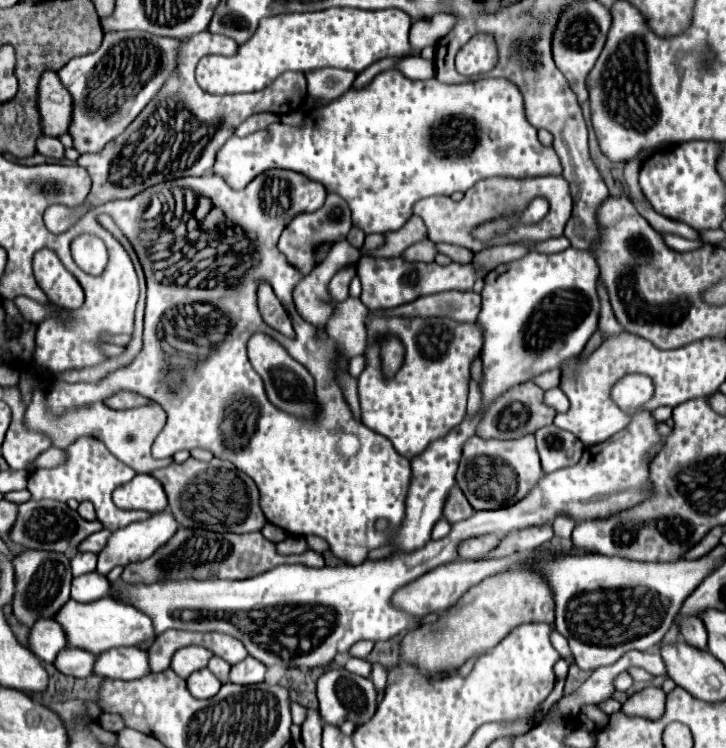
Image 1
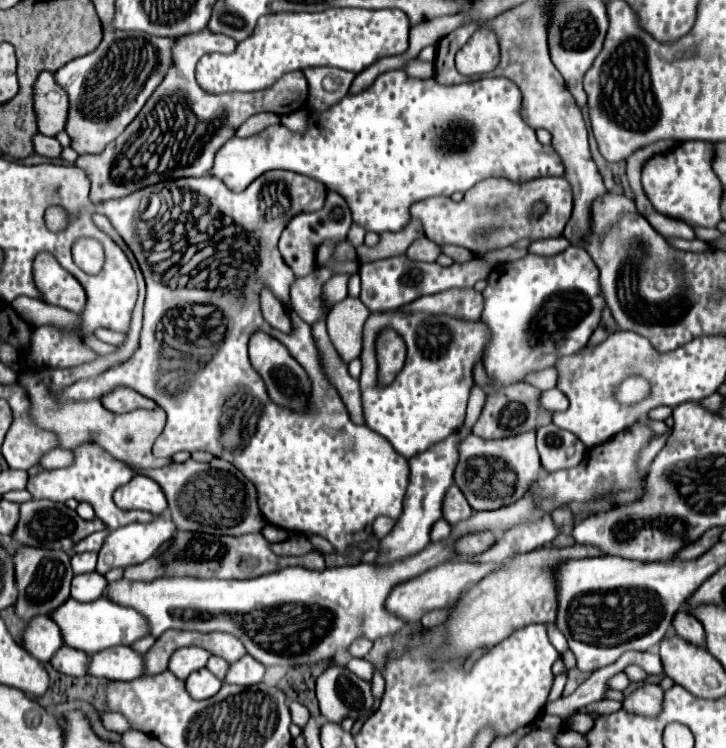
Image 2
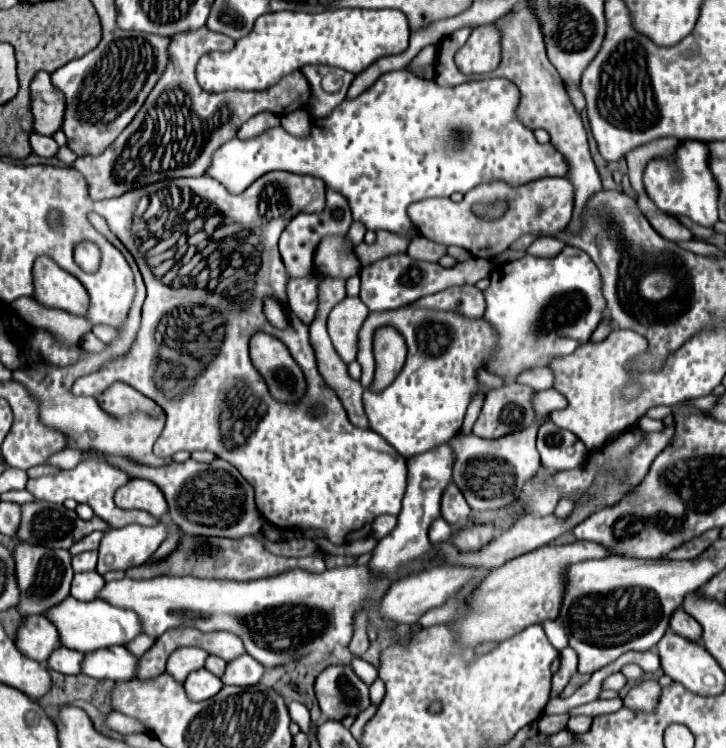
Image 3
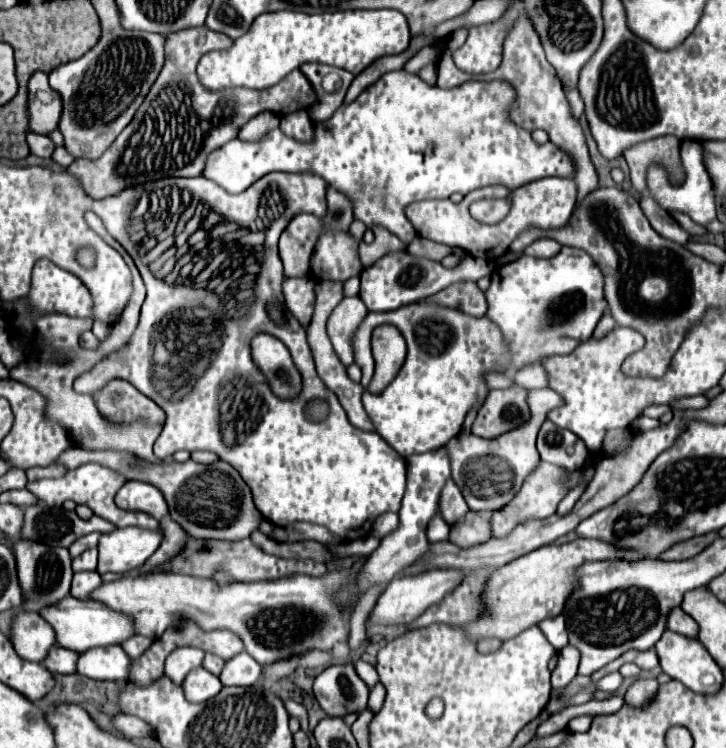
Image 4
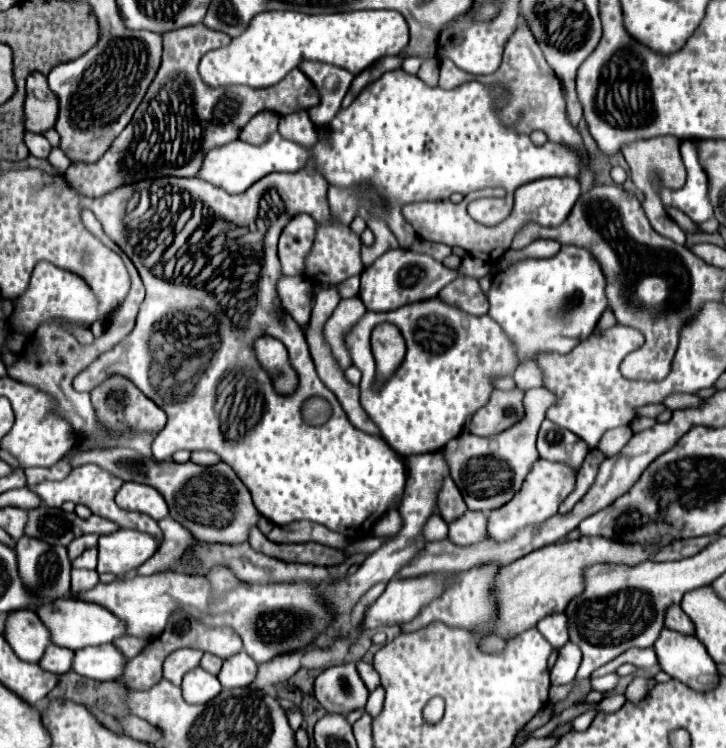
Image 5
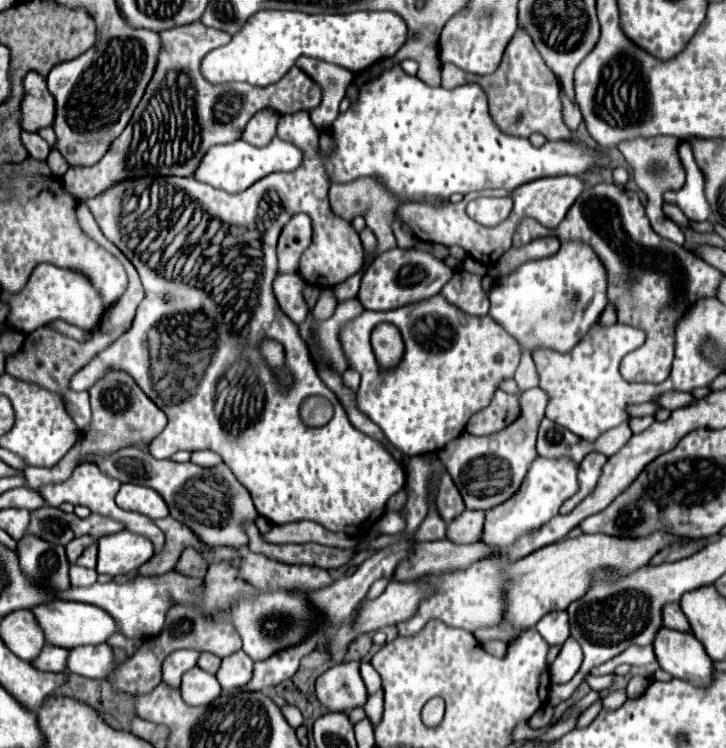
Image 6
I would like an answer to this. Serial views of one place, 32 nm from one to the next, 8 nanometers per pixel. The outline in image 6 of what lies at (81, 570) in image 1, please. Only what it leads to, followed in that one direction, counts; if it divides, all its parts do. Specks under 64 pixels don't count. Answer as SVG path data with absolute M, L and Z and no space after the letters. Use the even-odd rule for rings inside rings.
M96 544L94 546L90 546L90 548L86 548L84 552L82 552L82 556L74 562L76 566L82 566L82 568L96 568Z

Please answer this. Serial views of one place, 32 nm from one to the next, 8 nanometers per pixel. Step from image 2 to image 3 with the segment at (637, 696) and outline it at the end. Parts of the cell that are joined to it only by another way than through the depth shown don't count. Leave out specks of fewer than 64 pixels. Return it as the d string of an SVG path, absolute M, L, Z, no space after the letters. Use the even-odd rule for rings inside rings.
M642 680L628 692L628 696L624 698L624 706L634 712L650 714L656 710L660 702L660 694L662 694L662 688L656 680Z

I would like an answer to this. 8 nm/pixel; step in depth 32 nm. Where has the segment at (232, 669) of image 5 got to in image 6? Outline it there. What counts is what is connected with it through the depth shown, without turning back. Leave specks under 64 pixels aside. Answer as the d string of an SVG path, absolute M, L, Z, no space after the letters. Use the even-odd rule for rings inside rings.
M240 650L222 660L222 666L220 666L220 672L216 672L216 678L222 690L234 690L234 688L246 686L252 680L252 672L254 672L254 660Z

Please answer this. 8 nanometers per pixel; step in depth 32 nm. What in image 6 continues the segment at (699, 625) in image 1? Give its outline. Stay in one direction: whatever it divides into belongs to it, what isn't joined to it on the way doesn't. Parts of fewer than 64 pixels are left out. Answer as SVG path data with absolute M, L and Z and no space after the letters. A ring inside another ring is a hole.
M668 604L668 608L664 608L664 626L680 632L690 632L688 618L680 610L680 604Z

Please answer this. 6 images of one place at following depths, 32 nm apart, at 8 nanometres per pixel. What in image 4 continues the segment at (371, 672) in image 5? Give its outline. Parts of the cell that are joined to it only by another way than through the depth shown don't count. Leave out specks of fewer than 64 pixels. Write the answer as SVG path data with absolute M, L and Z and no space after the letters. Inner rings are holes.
M356 660L354 662L354 668L356 668L356 674L372 688L372 684L376 684L378 682L378 672L376 672L376 668L372 666L372 664L368 664L368 662L364 662L364 660Z

